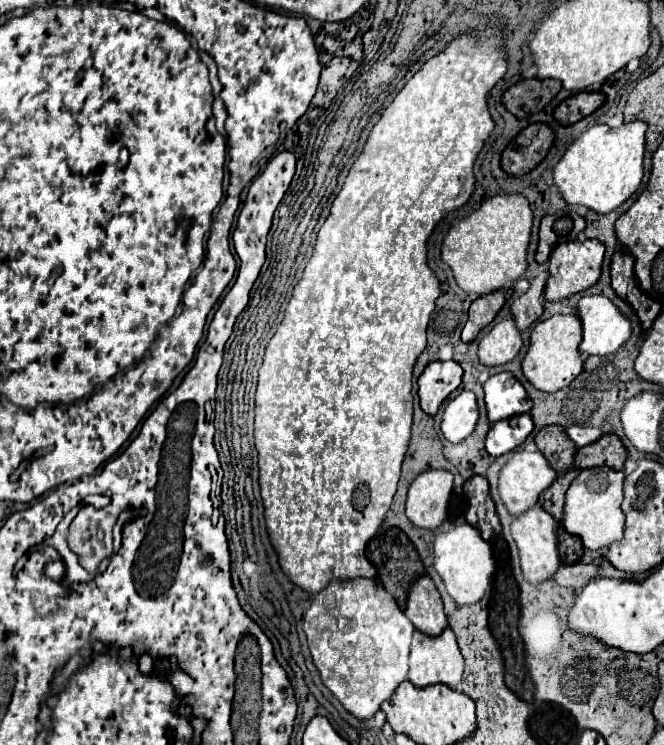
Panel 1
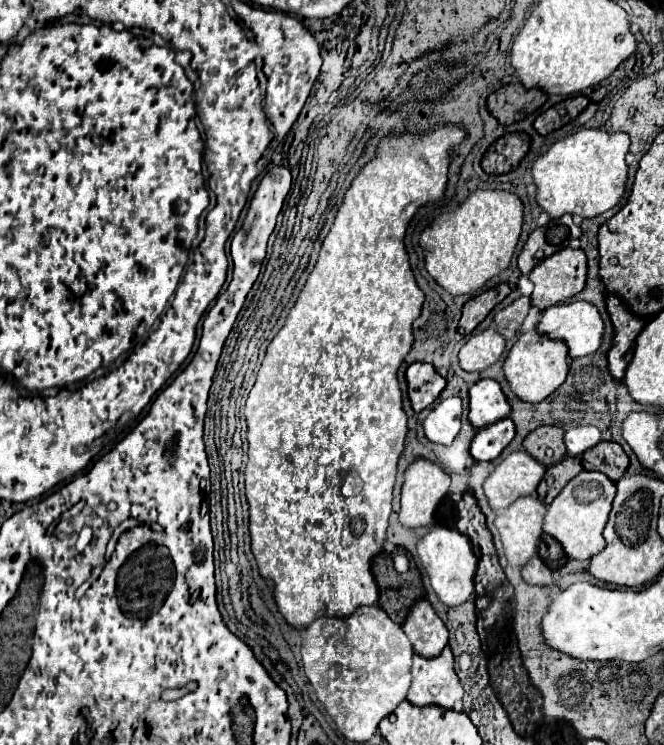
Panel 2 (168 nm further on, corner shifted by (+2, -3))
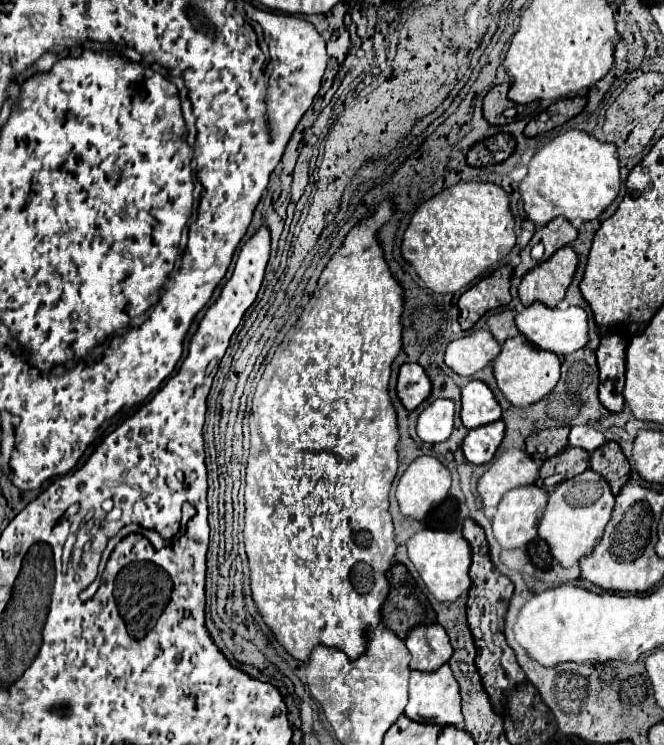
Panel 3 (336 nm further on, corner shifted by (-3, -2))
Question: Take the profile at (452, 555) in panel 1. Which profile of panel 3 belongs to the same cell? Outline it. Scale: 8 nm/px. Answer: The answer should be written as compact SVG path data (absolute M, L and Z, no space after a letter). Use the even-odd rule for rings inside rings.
M424 529L414 533L408 541L408 557L414 563L416 571L420 573L422 581L426 583L428 591L438 599L438 601L456 601L462 593L470 589L470 551L468 551L468 541L462 537L461 531L455 530L434 530Z

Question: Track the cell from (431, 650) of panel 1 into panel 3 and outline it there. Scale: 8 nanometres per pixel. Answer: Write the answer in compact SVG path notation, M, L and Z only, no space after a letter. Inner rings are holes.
M448 663L432 673L420 673L420 671L410 673L410 701L404 709L404 715L418 723L422 719L422 721L438 725L438 727L462 727L464 729L464 717L460 713L458 681L454 679Z

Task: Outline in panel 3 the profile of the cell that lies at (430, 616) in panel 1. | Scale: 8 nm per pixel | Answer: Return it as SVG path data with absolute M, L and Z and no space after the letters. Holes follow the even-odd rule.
M438 623L410 631L410 635L406 637L406 647L412 655L410 669L416 671L436 671L452 657L450 639Z

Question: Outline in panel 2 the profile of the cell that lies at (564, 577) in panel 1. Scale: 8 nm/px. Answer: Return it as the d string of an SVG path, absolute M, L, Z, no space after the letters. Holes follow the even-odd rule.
M533 558L527 566L523 566L521 576L527 584L535 584L535 586L551 586L555 584L553 572L543 564L541 558Z

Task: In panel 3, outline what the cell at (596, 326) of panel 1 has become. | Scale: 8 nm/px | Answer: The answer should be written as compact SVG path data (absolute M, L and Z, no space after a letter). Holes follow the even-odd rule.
M532 303L520 309L514 317L516 327L524 337L538 349L552 351L556 355L570 355L576 349L582 349L588 343L588 319L586 311L580 307L546 307L542 303Z

